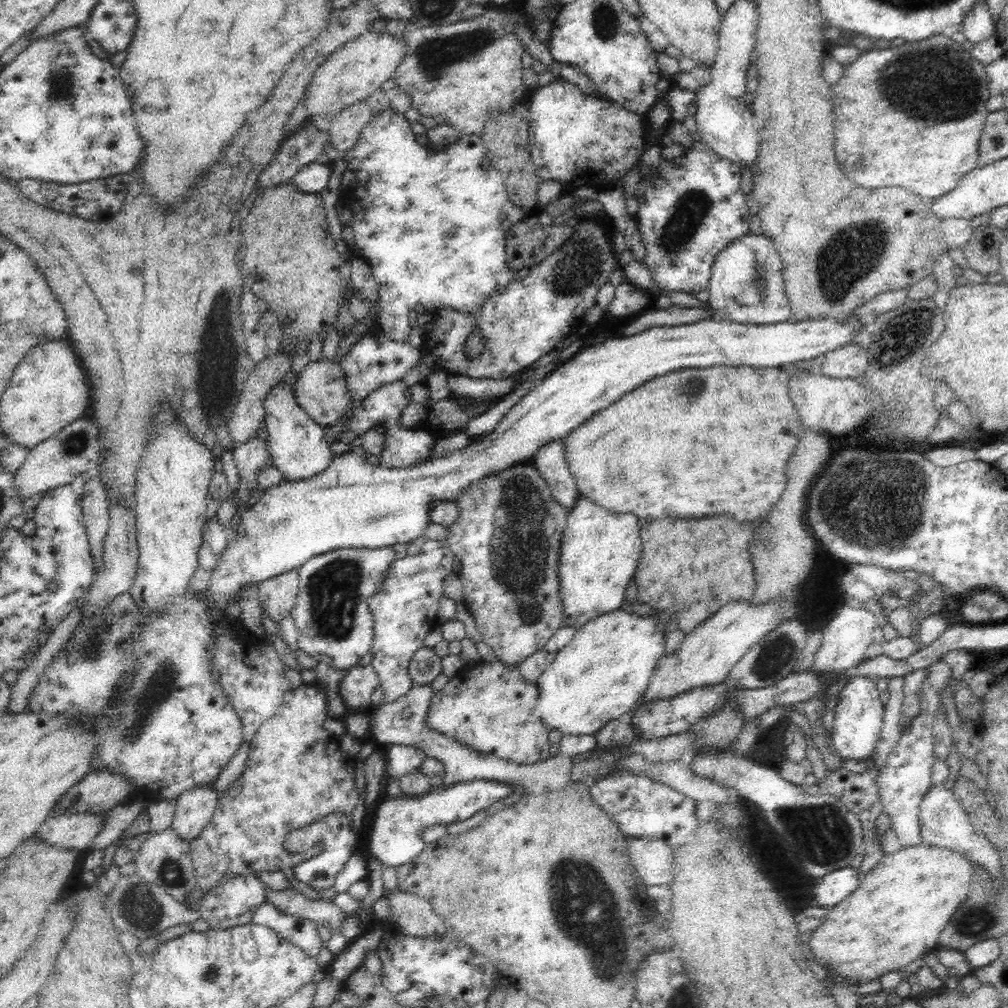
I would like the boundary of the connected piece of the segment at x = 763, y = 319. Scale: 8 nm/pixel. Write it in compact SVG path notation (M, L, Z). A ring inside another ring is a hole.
M748 233L721 250L713 262L707 291L707 304L715 310L714 319L747 325L769 325L792 319L792 307L787 298L782 272L782 259L772 241L763 234Z

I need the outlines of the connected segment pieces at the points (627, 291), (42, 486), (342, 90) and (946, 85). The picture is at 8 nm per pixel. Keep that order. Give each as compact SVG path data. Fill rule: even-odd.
M622 282L615 287L614 298L606 310L606 314L615 316L621 320L628 320L635 317L637 312L642 312L644 308L650 308L652 302L648 294L628 282Z
M77 418L28 453L26 461L14 476L16 493L20 495L23 502L28 498L36 497L37 494L44 494L46 491L64 486L82 473L94 473L100 466L101 446L99 425L93 419Z
M386 29L383 32L365 32L343 44L318 67L305 89L306 98L303 100L307 120L320 131L328 132L336 114L355 102L364 101L375 90L380 89L384 82L392 79L404 54L408 54L404 37L393 36Z
M950 33L935 34L924 42L904 42L898 48L863 51L852 64L845 66L842 76L831 89L839 99L840 110L834 122L836 156L842 172L858 186L873 191L894 184L931 203L954 190L960 179L977 167L980 158L977 143L989 113L986 100L992 92L988 90L984 65L962 49ZM898 110L906 110L908 116L890 116L890 112ZM924 138L930 138L930 148L936 146L942 150L924 150Z

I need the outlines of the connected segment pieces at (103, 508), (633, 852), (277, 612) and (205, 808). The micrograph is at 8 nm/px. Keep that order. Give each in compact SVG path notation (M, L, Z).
M92 475L92 478L88 479L86 484L84 484L81 501L92 559L94 559L93 576L96 576L97 570L102 564L105 536L110 524L110 515L104 485L95 475Z
M626 838L630 861L646 886L670 884L680 871L672 859L674 848L663 841Z
M299 569L283 572L257 586L262 613L265 612L276 623L296 606L300 584L298 572Z
M214 783L198 785L180 794L175 807L172 829L190 844L213 818L221 798Z

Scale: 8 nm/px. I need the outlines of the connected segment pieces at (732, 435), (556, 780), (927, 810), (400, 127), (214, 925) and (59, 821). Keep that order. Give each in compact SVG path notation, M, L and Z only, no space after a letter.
M718 365L710 368L684 368L673 370L671 373L652 378L652 381L642 384L632 393L626 394L620 400L616 400L604 410L592 414L586 422L580 424L564 436L564 452L568 469L574 477L577 489L584 497L595 502L596 505L618 513L634 512L640 516L640 524L646 518L660 518L662 514L670 514L676 518L702 518L712 514L732 514L738 522L744 520L756 520L770 514L778 502L778 498L784 494L788 486L786 476L786 464L796 452L796 442L800 436L799 417L794 403L788 395L788 373L781 368L754 368L751 366L726 366Z
M431 685L413 686L403 697L394 702L380 703L369 707L370 734L378 745L403 744L422 749L426 758L437 759L444 765L444 780L442 785L451 785L459 782L468 782L476 779L503 782L513 788L524 791L549 792L564 790L570 785L570 770L572 770L572 756L592 750L597 744L593 735L562 735L560 741L553 748L553 753L547 759L534 764L511 763L493 754L484 754L427 727L425 718L434 694Z
M943 784L932 785L922 800L918 817L920 818L920 835L925 845L937 846L953 850L954 853L962 853L973 865L984 867L990 875L996 876L996 881L1004 884L1001 874L1001 858L998 849L994 847L983 835L978 835L967 818L964 809L954 797L950 789Z
M389 107L372 117L360 133L356 146L342 156L347 168L356 174L358 192L353 194L352 230L357 255L370 265L378 283L380 310L376 322L384 336L396 342L408 342L412 331L408 312L418 304L433 314L442 308L474 314L484 300L506 288L516 274L505 263L506 228L500 219L508 191L503 176L488 162L482 137L477 134L460 136L456 142L440 147L443 149L428 152L419 145L410 120L404 113L396 113Z
M254 875L225 877L202 896L197 910L212 929L226 930L233 926L245 925L251 922L254 910L267 901L264 890L265 884Z
M58 814L47 818L40 826L38 836L49 846L72 849L76 852L86 849L104 826L104 814Z

